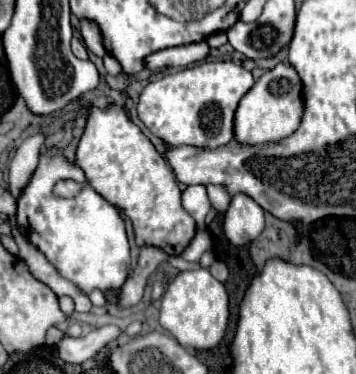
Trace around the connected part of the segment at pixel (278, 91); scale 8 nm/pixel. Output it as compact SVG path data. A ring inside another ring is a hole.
M276 65L266 71L260 81L242 97L236 109L236 141L248 145L276 143L296 133L304 117L304 85L292 65Z

